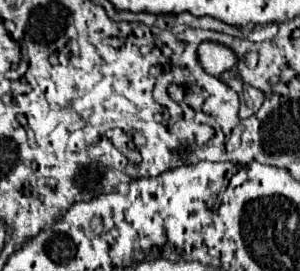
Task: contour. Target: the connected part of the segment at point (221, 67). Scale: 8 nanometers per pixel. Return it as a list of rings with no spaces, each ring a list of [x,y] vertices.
[[[204,41],[198,47],[198,61],[202,63],[202,69],[208,75],[218,77],[220,73],[232,69],[238,63],[238,57],[236,57],[236,53],[230,47],[222,45],[222,43]]]

